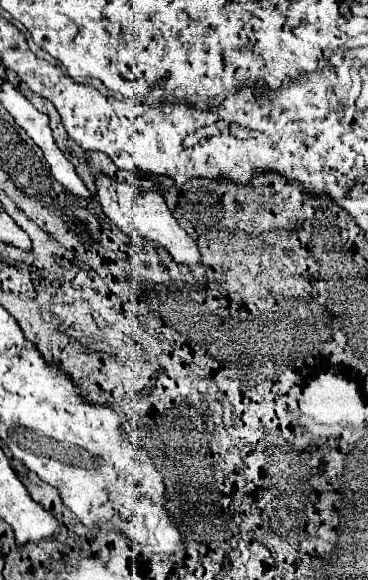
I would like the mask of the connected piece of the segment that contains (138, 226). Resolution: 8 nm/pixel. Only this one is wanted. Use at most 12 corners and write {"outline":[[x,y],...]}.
{"outline":[[95,179],[105,215],[127,235],[157,241],[205,285],[199,247],[163,195]]}

